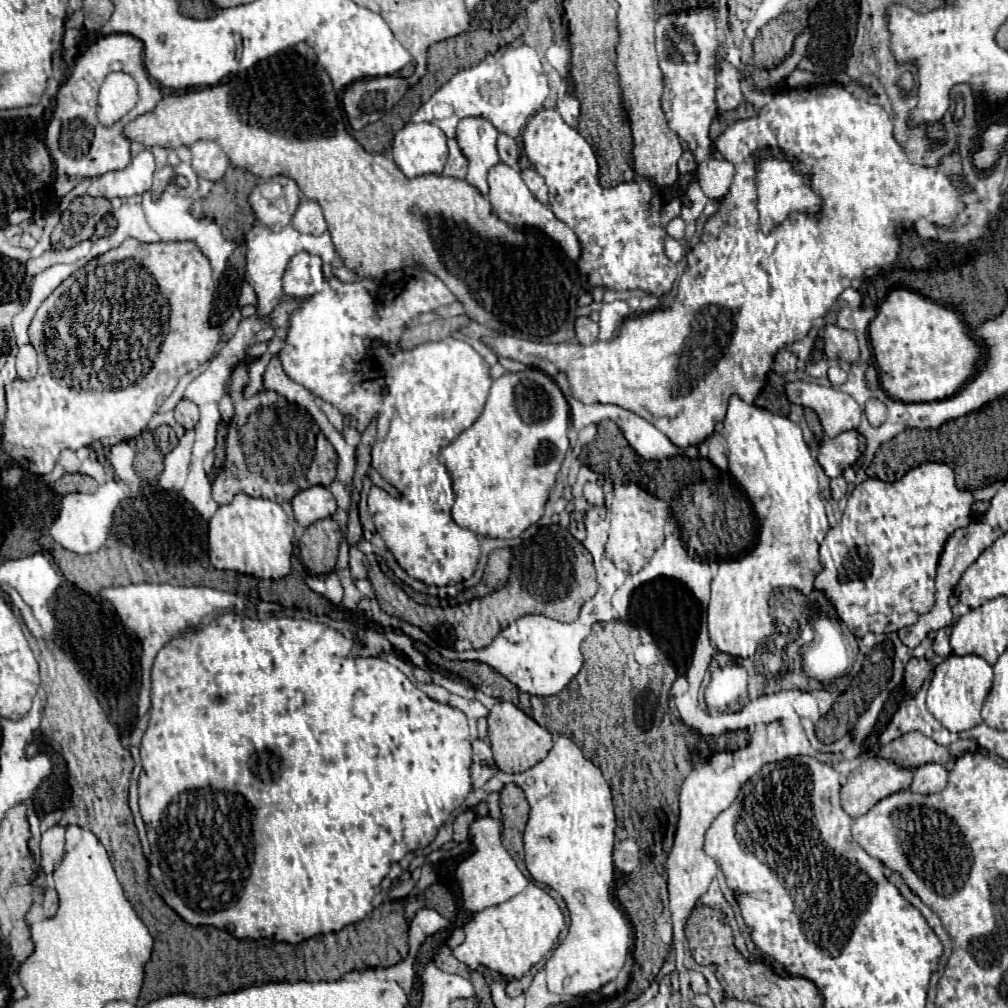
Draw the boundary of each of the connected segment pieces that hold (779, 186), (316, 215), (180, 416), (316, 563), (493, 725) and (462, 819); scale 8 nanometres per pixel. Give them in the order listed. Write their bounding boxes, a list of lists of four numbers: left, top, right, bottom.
[[757,158,823,234],[293,200,327,236],[175,400,199,428],[299,518,341,574],[487,702,553,772],[453,810,475,842]]

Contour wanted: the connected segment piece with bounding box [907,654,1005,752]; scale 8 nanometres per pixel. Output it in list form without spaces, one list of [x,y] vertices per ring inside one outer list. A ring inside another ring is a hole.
[[[951,654],[949,658],[945,658],[941,664],[935,666],[935,674],[927,692],[927,706],[907,706],[907,708],[921,708],[927,710],[951,732],[963,732],[963,738],[973,738],[977,740],[979,746],[987,748],[987,750],[997,750],[997,746],[1003,740],[1005,732],[993,730],[987,724],[981,724],[981,708],[983,702],[987,700],[987,694],[991,692],[991,684],[993,684],[993,668],[975,654],[969,656],[955,656]],[[979,724],[979,726],[977,726]],[[971,728],[971,730],[969,730]]]

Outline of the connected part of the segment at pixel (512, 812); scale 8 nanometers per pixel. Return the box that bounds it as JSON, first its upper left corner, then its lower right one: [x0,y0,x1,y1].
[499,784,529,876]

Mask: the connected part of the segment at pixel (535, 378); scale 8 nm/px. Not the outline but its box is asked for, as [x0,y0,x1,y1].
[439,368,569,538]

